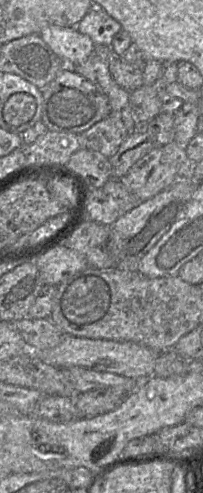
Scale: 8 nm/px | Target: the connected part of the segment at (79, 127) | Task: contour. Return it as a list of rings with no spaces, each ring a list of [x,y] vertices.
[[[65,66],[43,92],[41,120],[50,131],[79,135],[111,114],[108,97],[91,81]]]

